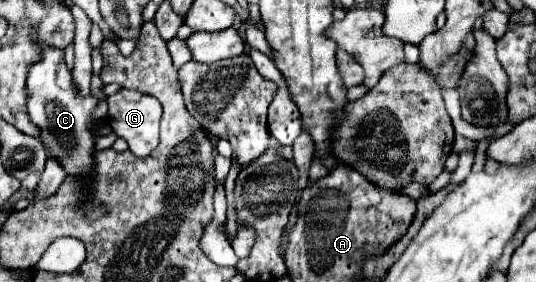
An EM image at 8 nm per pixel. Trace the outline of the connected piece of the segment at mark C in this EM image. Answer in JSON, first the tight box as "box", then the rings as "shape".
{"box":[27,49,97,173],"shape":[[[45,49],[43,59],[37,61],[29,69],[27,77],[27,89],[29,89],[29,101],[27,109],[35,125],[41,125],[41,141],[43,145],[61,159],[61,165],[67,173],[87,173],[93,169],[93,139],[97,137],[91,127],[91,111],[97,105],[97,99],[79,97],[71,83],[71,73],[65,65],[63,51],[61,49]]]}

